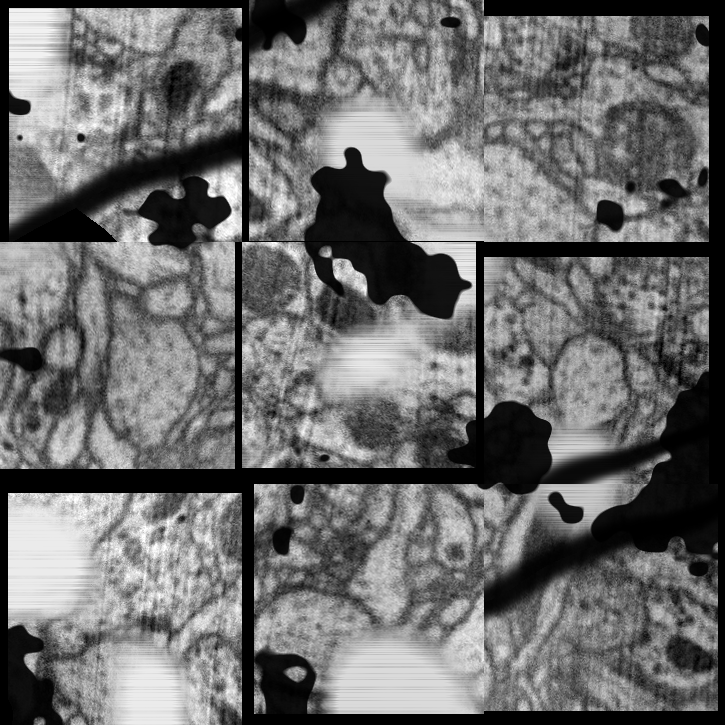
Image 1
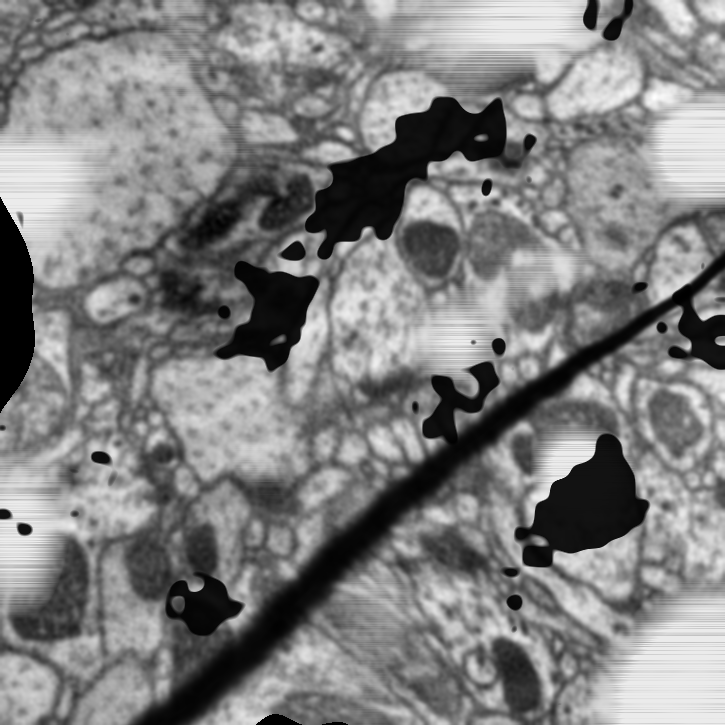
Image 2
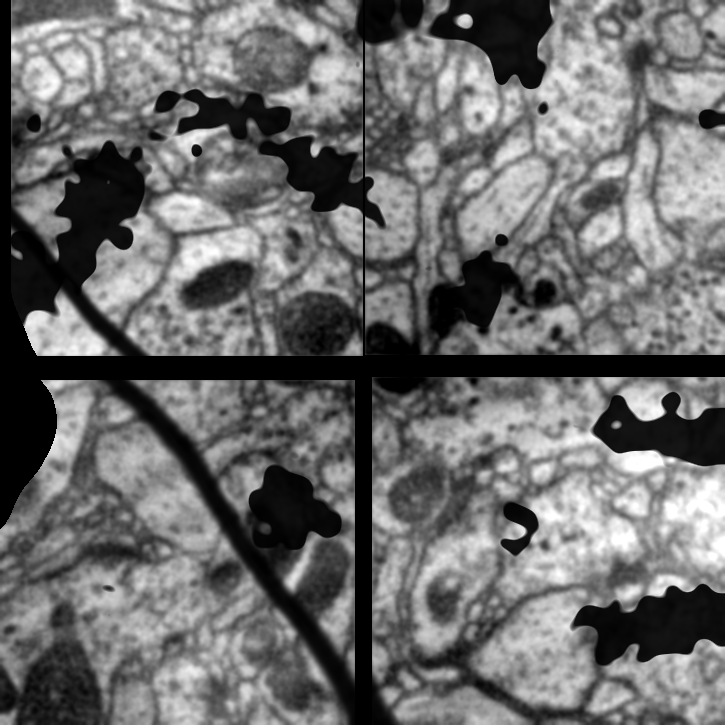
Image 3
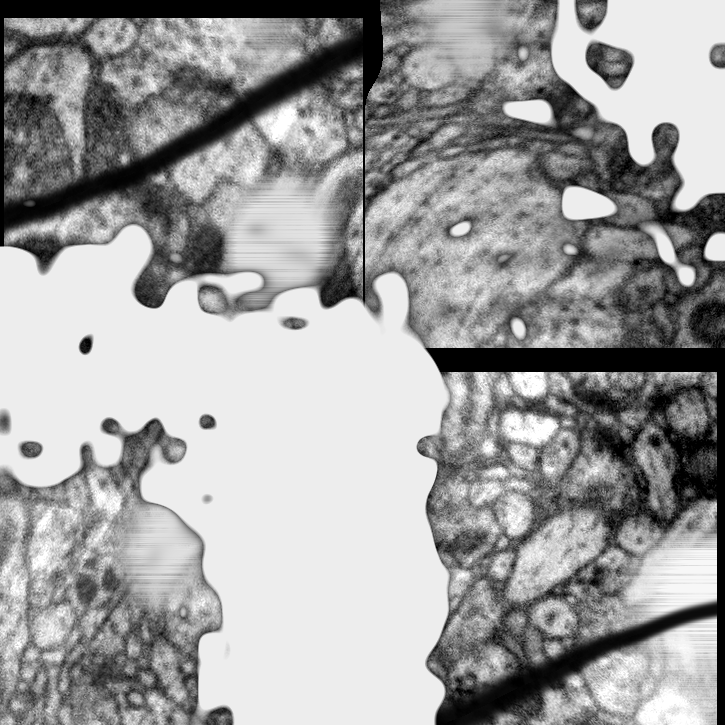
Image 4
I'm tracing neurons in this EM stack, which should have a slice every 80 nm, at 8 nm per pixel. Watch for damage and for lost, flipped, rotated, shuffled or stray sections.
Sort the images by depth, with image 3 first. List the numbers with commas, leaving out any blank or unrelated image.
3, 1, 4, 2

